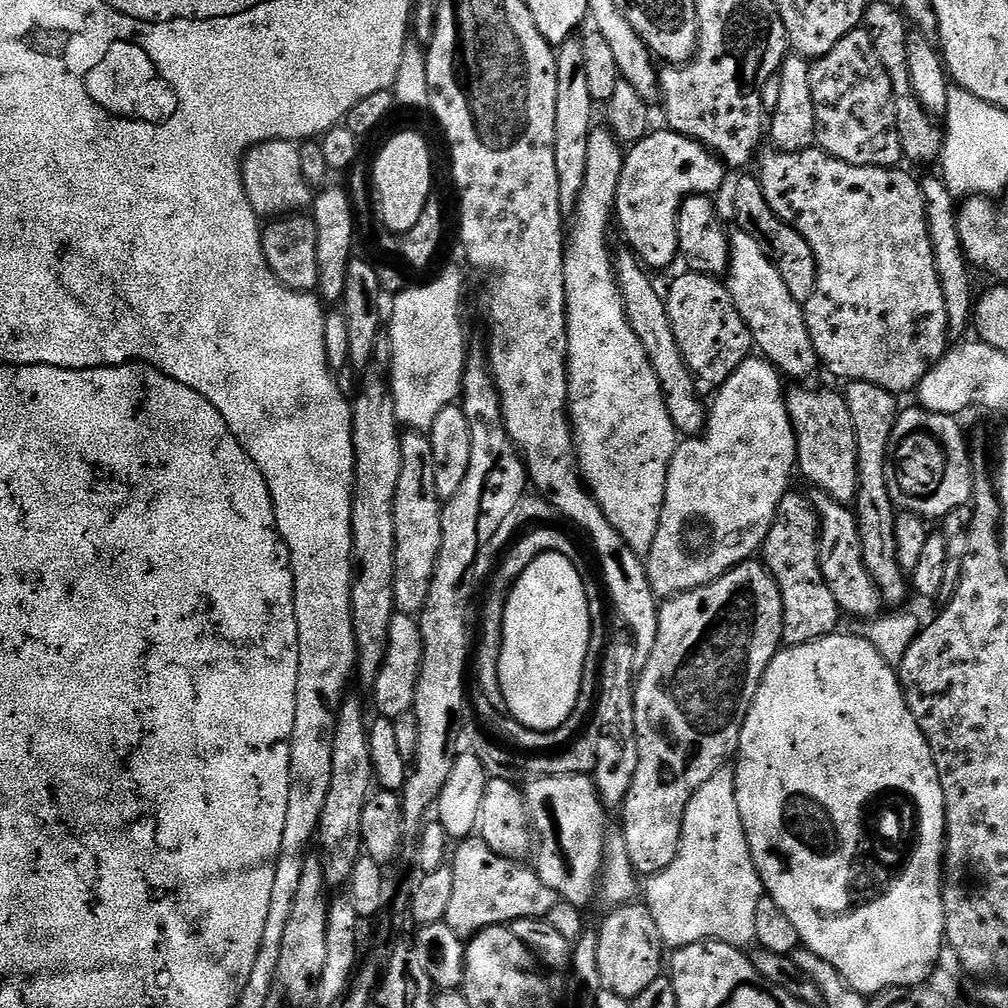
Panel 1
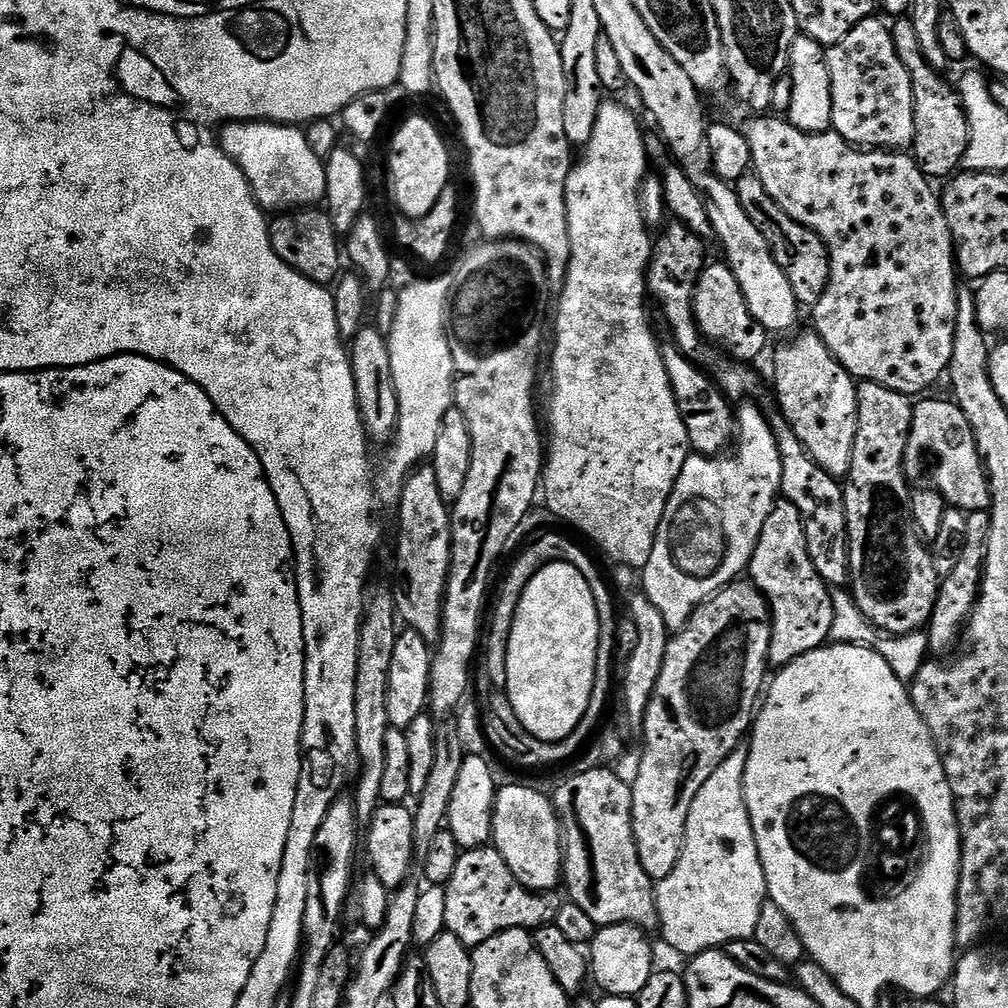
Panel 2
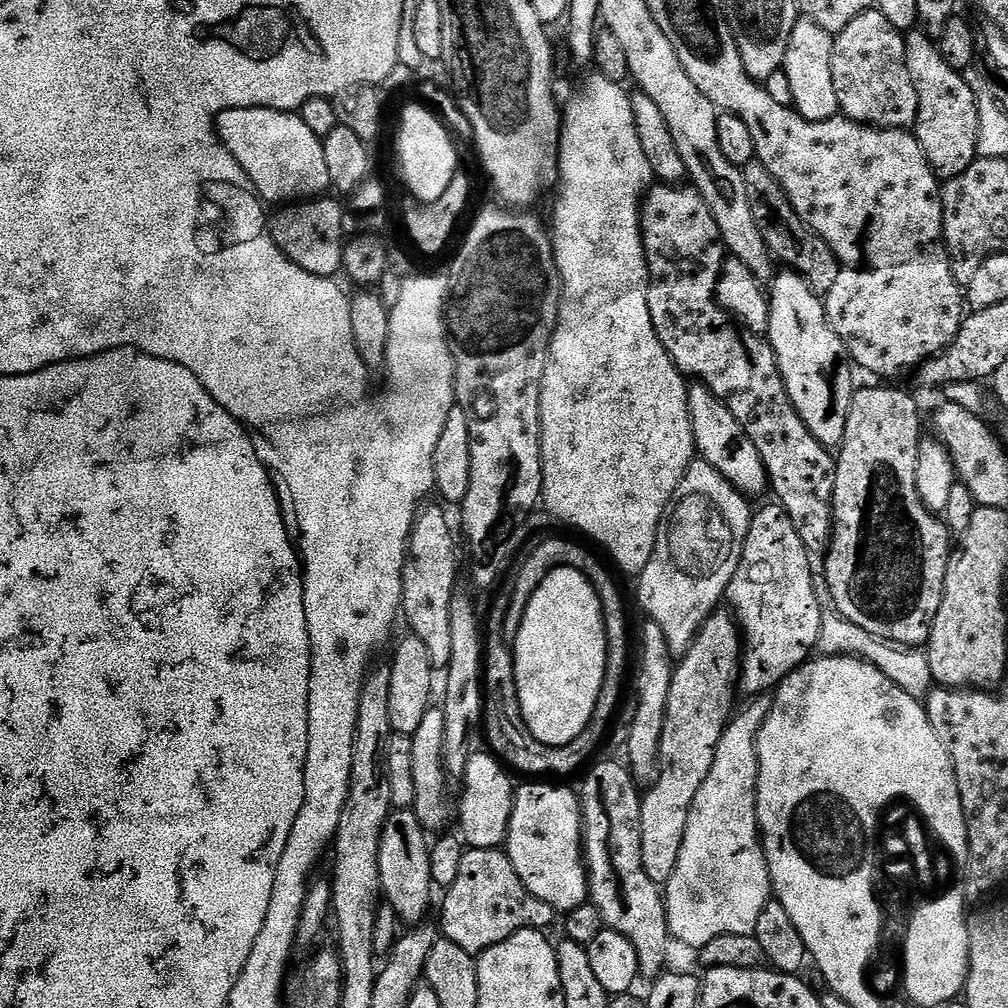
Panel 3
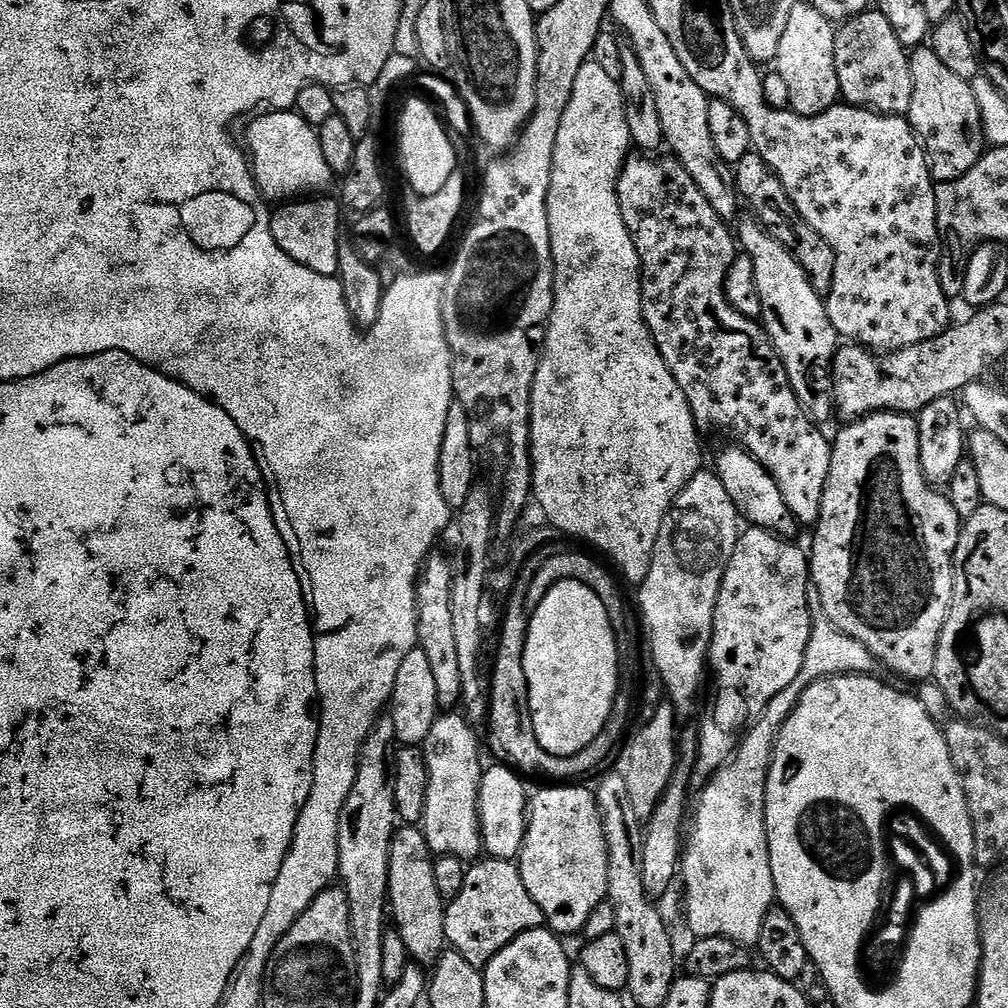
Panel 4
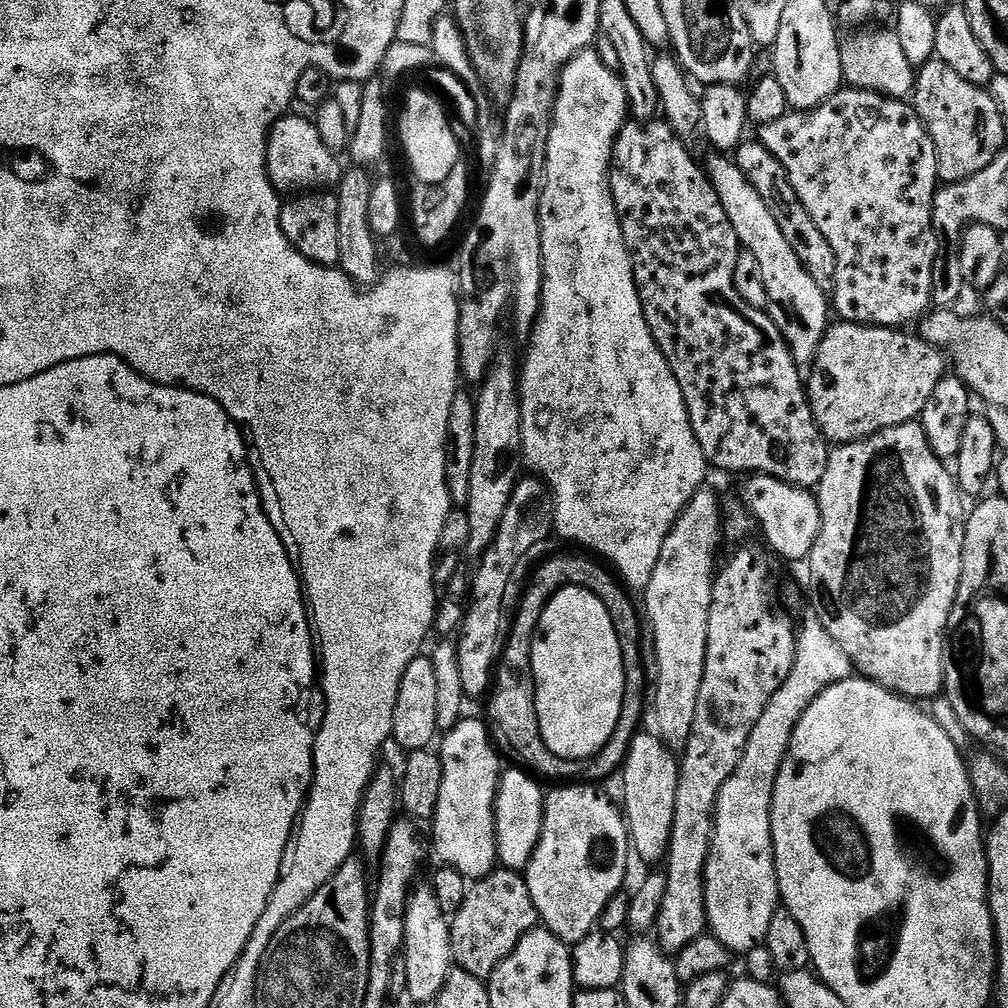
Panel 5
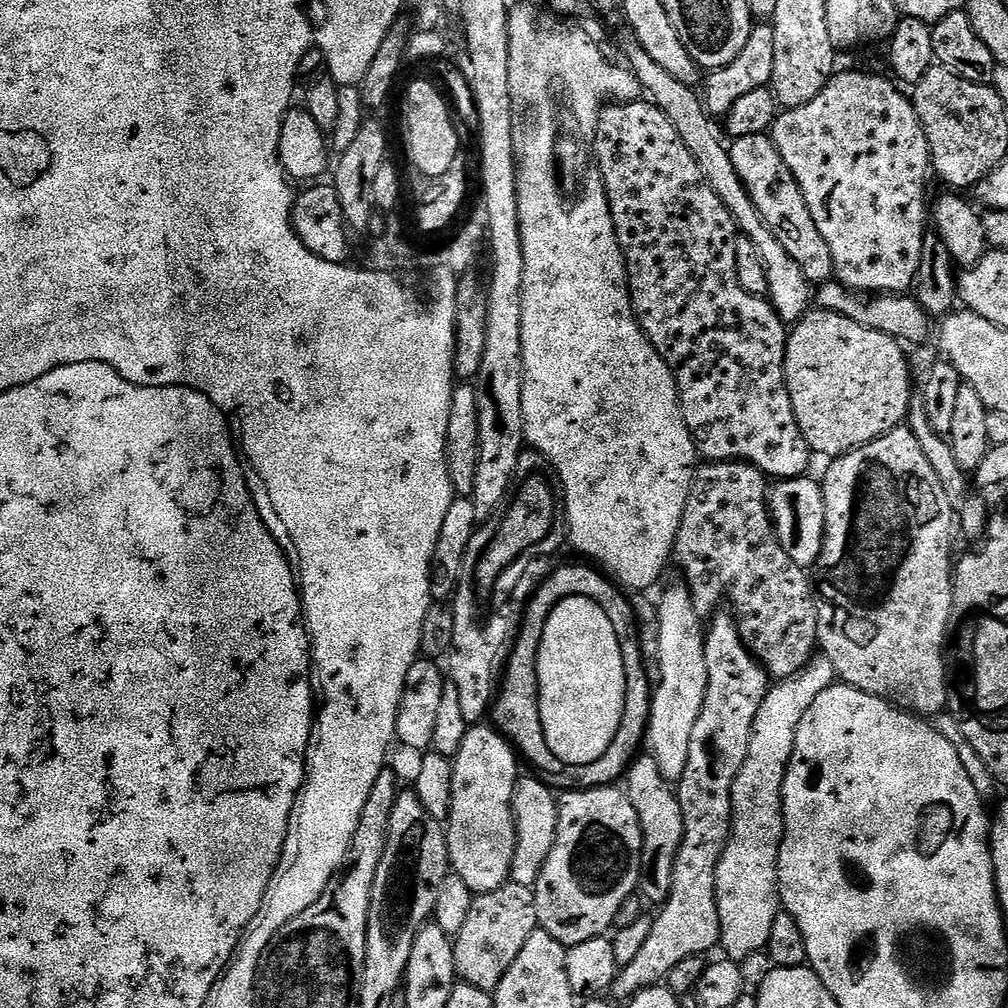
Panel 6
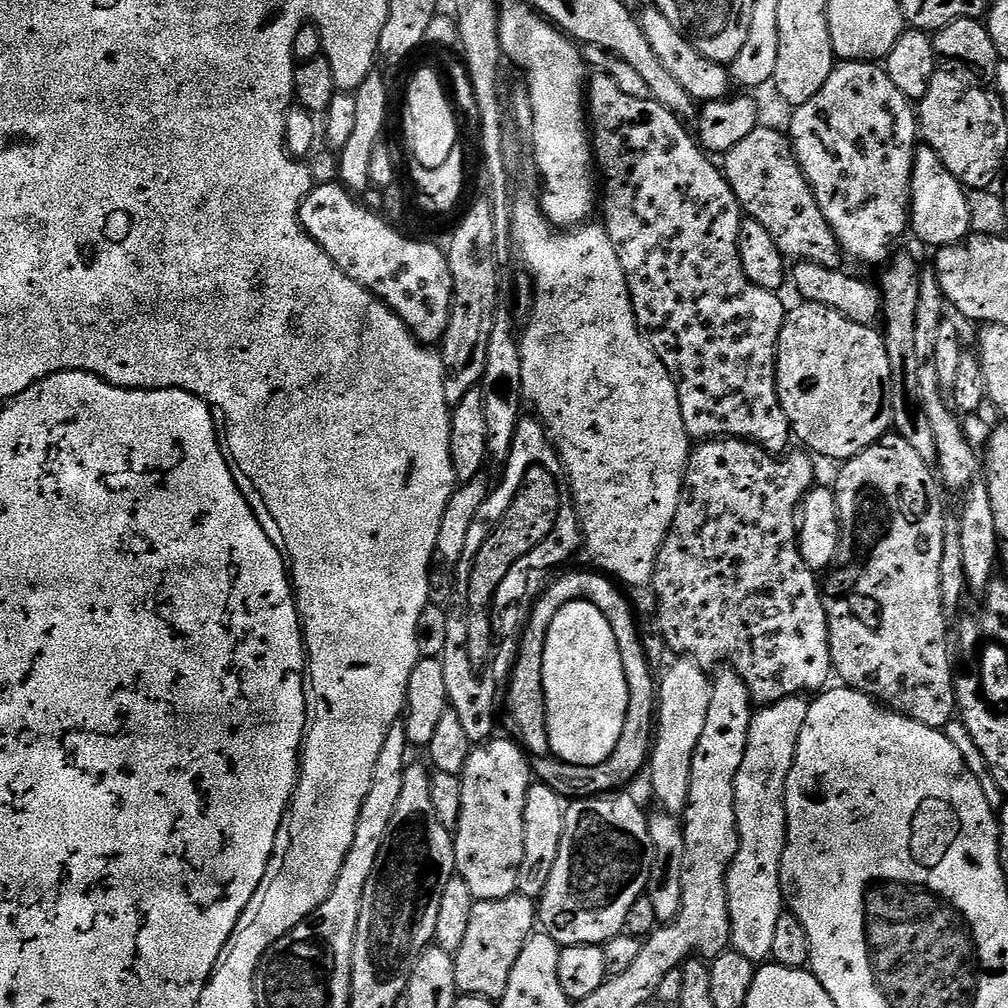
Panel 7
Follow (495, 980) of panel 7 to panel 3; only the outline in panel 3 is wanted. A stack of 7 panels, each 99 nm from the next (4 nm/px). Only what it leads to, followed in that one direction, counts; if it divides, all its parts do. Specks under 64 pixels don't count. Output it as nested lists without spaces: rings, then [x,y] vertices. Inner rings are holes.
[[[468,848],[458,870],[458,882],[443,896],[444,905],[438,919],[443,939],[454,942],[454,946],[462,946],[466,954],[477,958],[490,950],[490,946],[498,946],[498,942],[506,942],[506,938],[518,934],[518,930],[548,930],[558,920],[555,910],[522,886],[518,870],[514,870],[507,851],[500,848]]]

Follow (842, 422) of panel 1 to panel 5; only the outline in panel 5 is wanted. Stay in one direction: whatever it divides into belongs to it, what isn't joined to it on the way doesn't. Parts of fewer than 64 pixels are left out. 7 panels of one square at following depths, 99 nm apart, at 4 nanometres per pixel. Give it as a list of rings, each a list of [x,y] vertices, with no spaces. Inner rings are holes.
[[[712,154],[708,164],[706,160],[706,171],[709,182],[714,186],[714,194],[718,194],[718,202],[722,202],[722,210],[726,210],[726,218],[730,218],[730,226],[734,226],[734,234],[738,234],[741,249],[754,254],[754,259],[758,262],[758,274],[762,274],[762,286],[766,286],[768,317],[778,326],[797,365],[807,365],[816,357],[816,351],[822,342],[824,333],[830,327],[830,319],[828,320],[830,300],[825,289],[820,288],[818,282],[814,282],[814,278],[810,278],[810,274],[806,274],[806,266],[802,266],[802,262],[798,262],[798,254],[794,254],[790,242],[786,242],[782,230],[778,230],[778,222],[774,222],[774,217],[770,215],[766,202],[762,202],[758,190],[754,190],[754,186],[750,182],[750,178],[746,178],[746,174],[742,174],[742,170],[736,163],[727,155]]]

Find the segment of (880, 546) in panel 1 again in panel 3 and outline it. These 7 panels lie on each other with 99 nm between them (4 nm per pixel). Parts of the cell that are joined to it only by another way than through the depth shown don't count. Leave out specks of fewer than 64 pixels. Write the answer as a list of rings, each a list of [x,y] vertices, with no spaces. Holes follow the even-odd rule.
[[[864,388],[853,391],[852,409],[846,422],[846,434],[838,449],[834,460],[834,494],[832,495],[832,547],[823,557],[824,580],[828,583],[828,592],[832,595],[835,611],[844,616],[854,626],[862,626],[862,630],[874,634],[880,640],[887,640],[889,644],[897,646],[924,646],[928,643],[928,635],[932,629],[934,618],[942,606],[944,597],[944,583],[948,569],[950,555],[950,533],[943,519],[929,511],[928,507],[920,500],[916,479],[918,478],[918,450],[922,433],[920,433],[920,412],[916,409],[916,400],[908,392],[900,388]]]

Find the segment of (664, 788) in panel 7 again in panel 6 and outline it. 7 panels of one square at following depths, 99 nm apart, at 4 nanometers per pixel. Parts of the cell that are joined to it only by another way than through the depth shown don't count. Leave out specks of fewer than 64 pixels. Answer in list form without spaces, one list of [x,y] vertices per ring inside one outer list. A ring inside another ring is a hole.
[[[677,582],[673,588],[666,589],[658,596],[658,607],[661,618],[662,680],[654,688],[652,716],[646,727],[646,744],[651,755],[656,757],[664,777],[670,782],[679,782],[686,770],[686,758],[690,758],[690,734],[694,734],[694,722],[698,722],[708,689],[704,653],[706,632],[702,627],[702,618],[692,609],[692,596],[683,583]]]

